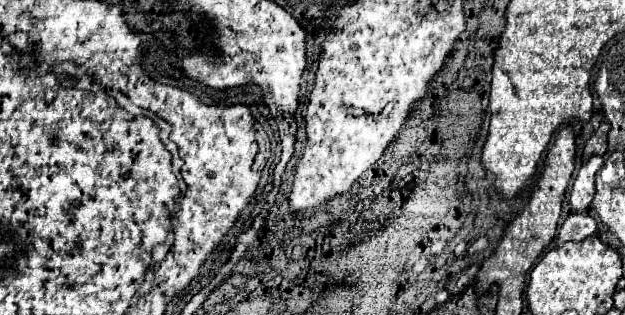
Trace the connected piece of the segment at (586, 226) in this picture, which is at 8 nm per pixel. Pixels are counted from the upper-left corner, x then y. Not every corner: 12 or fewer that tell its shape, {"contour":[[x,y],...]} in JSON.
{"contour":[[573,213],[559,229],[559,243],[583,241],[597,231],[587,213]]}

